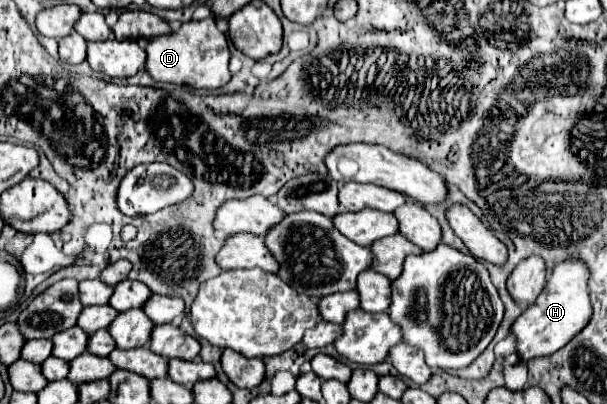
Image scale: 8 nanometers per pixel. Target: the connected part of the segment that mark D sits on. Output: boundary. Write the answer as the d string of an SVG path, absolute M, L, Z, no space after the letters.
M209 16L205 20L191 20L181 24L177 32L151 38L147 44L147 62L145 70L157 82L185 84L191 88L223 88L231 80L229 72L229 42L225 34L221 34L215 26L215 18Z

